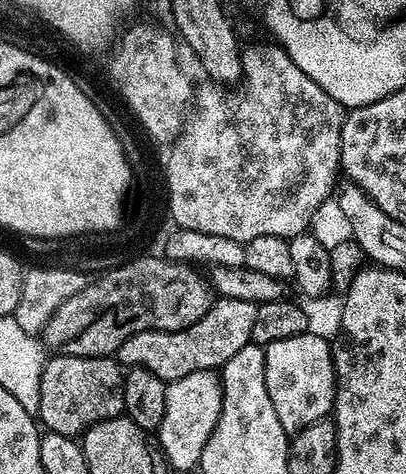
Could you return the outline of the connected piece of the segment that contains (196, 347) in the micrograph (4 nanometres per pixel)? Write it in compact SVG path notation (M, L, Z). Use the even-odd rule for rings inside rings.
M217 298L212 306L208 308L208 312L200 318L194 325L184 328L182 331L143 331L142 333L134 333L126 341L122 341L122 345L116 350L115 358L119 360L125 368L145 367L150 369L150 373L154 373L157 377L165 381L171 381L178 377L186 377L186 373L194 373L195 371L211 371L213 369L223 368L226 361L230 361L230 357L234 357L234 353L238 353L238 349L242 349L252 338L251 327L254 325L257 304L247 303L244 300L234 300L226 298Z

